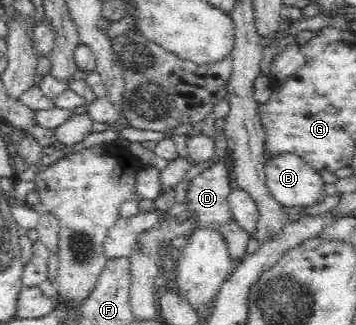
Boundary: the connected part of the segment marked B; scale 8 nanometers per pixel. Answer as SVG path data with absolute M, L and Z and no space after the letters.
M263 152L263 168L268 192L284 208L317 205L325 196L323 191L325 183L321 175L296 154L283 153L270 156Z

